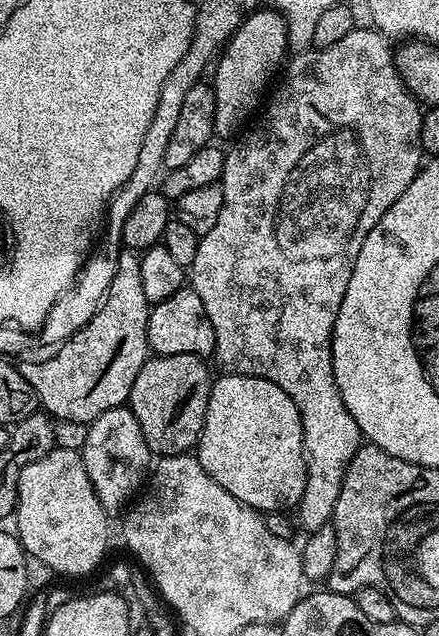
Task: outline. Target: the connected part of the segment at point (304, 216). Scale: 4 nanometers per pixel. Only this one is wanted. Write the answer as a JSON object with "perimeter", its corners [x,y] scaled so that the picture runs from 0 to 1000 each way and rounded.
{"perimeter":[[[806,42],[797,52],[781,55],[781,61],[772,61],[772,68],[754,68],[754,74],[706,74],[692,80],[677,80],[665,85],[667,97],[663,97],[663,90],[656,101],[647,104],[645,119],[638,123],[638,127],[642,126],[640,135],[636,135],[631,142],[626,142],[629,138],[620,142],[620,146],[624,145],[622,154],[617,154],[617,146],[617,151],[610,154],[610,159],[615,157],[613,167],[608,167],[610,159],[601,167],[601,171],[606,170],[604,179],[599,179],[599,171],[592,182],[583,186],[583,190],[588,189],[585,198],[581,198],[579,203],[560,201],[556,208],[528,223],[533,228],[526,231],[519,230],[499,286],[503,299],[508,300],[508,325],[499,332],[499,344],[490,351],[490,357],[481,357],[481,363],[472,363],[458,373],[453,395],[444,395],[444,407],[435,418],[435,453],[449,459],[453,470],[462,470],[462,483],[472,489],[472,502],[481,502],[481,514],[490,520],[490,563],[494,561],[497,571],[506,574],[506,582],[524,586],[574,586],[581,593],[617,596],[617,602],[645,608],[645,615],[654,615],[654,621],[663,621],[663,627],[681,640],[681,653],[690,665],[690,697],[695,698],[695,764],[690,766],[690,785],[672,796],[672,813],[681,821],[683,830],[688,825],[695,835],[733,832],[736,827],[756,821],[759,805],[763,803],[763,785],[772,785],[772,772],[781,766],[781,747],[790,741],[790,734],[800,728],[809,709],[827,697],[818,665],[809,662],[800,653],[800,646],[786,638],[781,621],[763,602],[763,590],[759,588],[759,516],[763,514],[763,502],[772,495],[772,483],[781,476],[781,464],[790,464],[790,445],[800,445],[800,426],[809,420],[809,407],[818,401],[818,388],[827,388],[827,376],[841,368],[845,357],[854,357],[854,351],[863,351],[863,344],[872,344],[872,338],[893,325],[900,319],[900,313],[909,313],[909,307],[918,307],[918,300],[927,300],[936,281],[945,281],[950,270],[964,263],[964,236],[959,233],[961,167],[954,164],[952,154],[943,153],[941,148],[932,145],[932,138],[925,137],[923,127],[913,121],[913,113],[904,108],[897,72],[886,72],[886,69],[891,69],[888,60],[856,44],[838,44],[841,46],[822,46],[822,42]]]}

